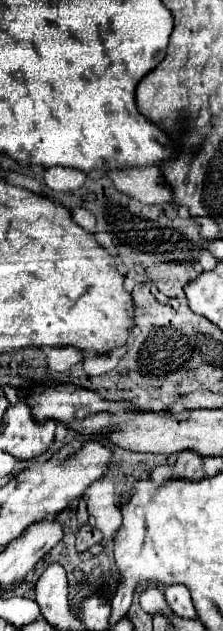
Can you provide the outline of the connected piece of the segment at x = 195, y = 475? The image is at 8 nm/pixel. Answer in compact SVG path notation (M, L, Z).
M190 451L178 453L178 459L176 459L176 465L172 469L170 479L174 479L174 477L200 481L202 479L202 457L196 453L190 453Z

